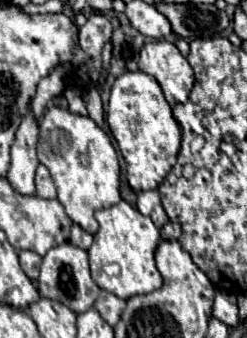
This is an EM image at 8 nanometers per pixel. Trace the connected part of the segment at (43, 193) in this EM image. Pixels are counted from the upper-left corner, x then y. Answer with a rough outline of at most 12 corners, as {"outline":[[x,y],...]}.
{"outline":[[44,165],[36,169],[36,193],[56,199],[56,187]]}

